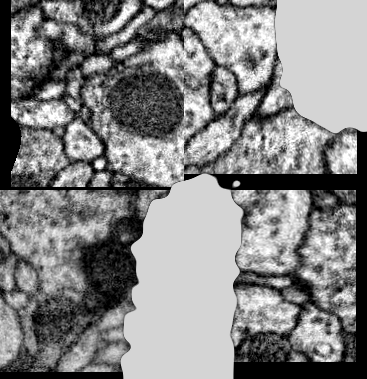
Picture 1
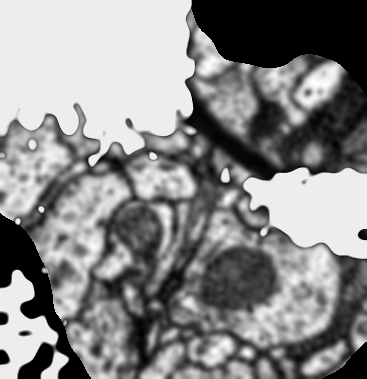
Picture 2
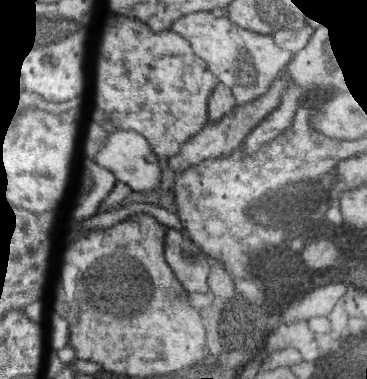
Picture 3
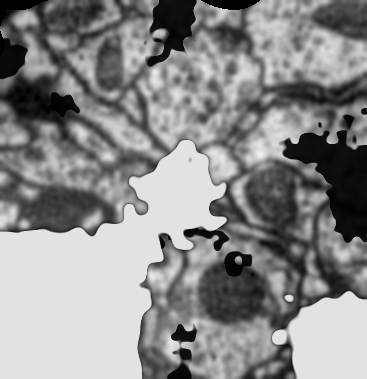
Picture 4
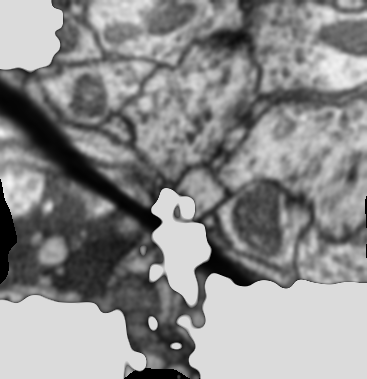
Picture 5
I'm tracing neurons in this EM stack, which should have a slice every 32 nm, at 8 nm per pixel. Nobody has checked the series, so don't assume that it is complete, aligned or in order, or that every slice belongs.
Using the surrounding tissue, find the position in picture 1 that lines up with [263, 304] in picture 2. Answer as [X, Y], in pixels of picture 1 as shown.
[145, 139]

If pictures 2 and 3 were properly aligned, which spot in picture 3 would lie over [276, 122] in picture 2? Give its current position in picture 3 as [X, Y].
[313, 203]

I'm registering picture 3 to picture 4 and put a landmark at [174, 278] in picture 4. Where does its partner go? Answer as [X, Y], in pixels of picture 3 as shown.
[178, 276]

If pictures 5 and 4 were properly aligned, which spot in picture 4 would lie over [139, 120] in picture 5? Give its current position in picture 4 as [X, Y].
[150, 97]

